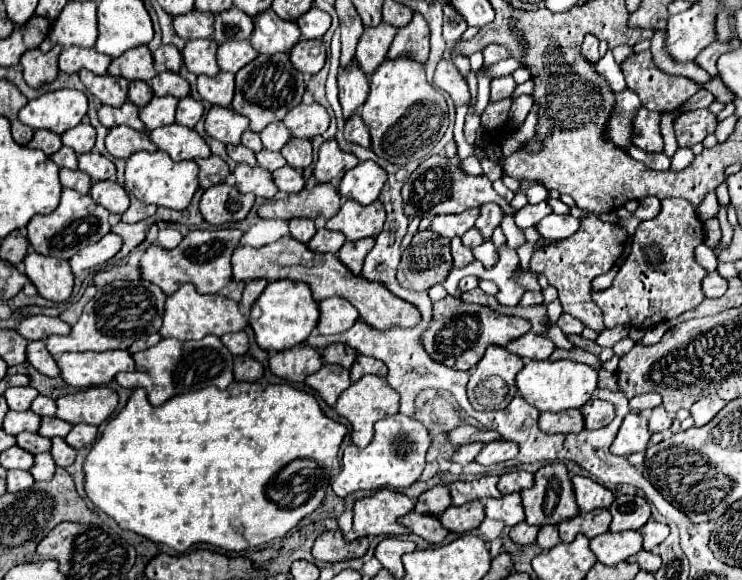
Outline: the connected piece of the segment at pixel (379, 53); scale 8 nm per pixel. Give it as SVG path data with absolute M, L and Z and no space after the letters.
M381 22L379 26L365 26L357 44L355 58L367 76L373 74L375 68L385 60L395 34L395 26L387 26L387 22Z

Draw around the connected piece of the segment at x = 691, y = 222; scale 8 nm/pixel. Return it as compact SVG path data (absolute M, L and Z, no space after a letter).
M682 198L661 200L661 212L653 220L645 220L633 234L631 254L607 290L591 292L593 302L605 314L605 326L651 328L665 320L699 306L705 300L701 280L707 270L695 262L693 250L705 238L703 224L695 208Z

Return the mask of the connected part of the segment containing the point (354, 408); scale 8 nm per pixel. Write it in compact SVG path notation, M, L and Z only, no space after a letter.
M367 374L359 382L353 382L347 390L343 390L343 394L339 396L339 400L335 404L335 410L339 416L349 420L353 444L359 448L365 448L365 446L369 446L369 442L373 440L373 434L375 434L373 424L381 418L387 418L387 416L393 416L399 412L399 394L387 384L385 378Z

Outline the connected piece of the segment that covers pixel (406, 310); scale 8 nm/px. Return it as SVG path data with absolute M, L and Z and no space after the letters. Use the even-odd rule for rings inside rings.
M287 236L287 244L283 246L281 254L273 256L267 262L259 262L261 268L253 268L253 276L249 276L249 246L239 246L233 252L233 278L235 280L253 280L259 278L259 274L267 280L279 280L279 278L289 278L289 280L301 280L307 282L313 290L313 298L315 300L325 300L331 296L341 296L345 300L349 300L357 310L359 316L369 324L375 326L375 330L389 330L389 328L415 328L421 322L421 312L417 310L417 306L411 306L407 302L403 302L403 298L395 298L395 294L391 294L387 290L387 286L381 286L381 282L367 282L367 278L363 276L355 276L351 274L351 270L347 270L343 266L343 262L339 262L339 258L335 254L315 254L313 250L309 250L307 244L293 240L291 236ZM283 254L293 254L299 264L281 264L279 258Z

